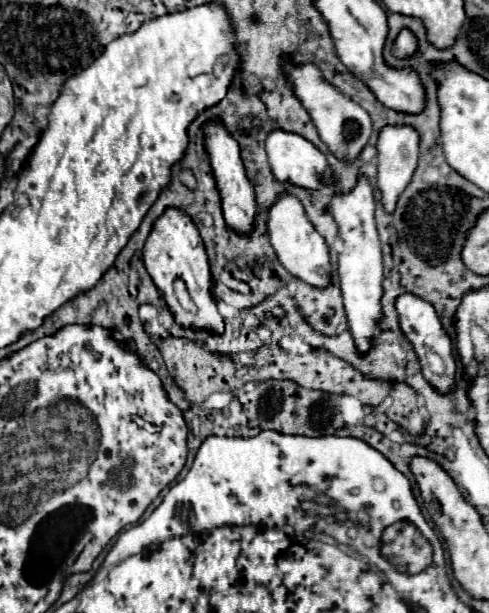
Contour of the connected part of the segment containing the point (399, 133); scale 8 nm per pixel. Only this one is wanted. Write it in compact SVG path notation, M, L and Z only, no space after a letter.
M386 126L378 136L378 190L382 194L382 208L386 212L396 210L400 192L410 184L418 164L418 134L410 126Z

